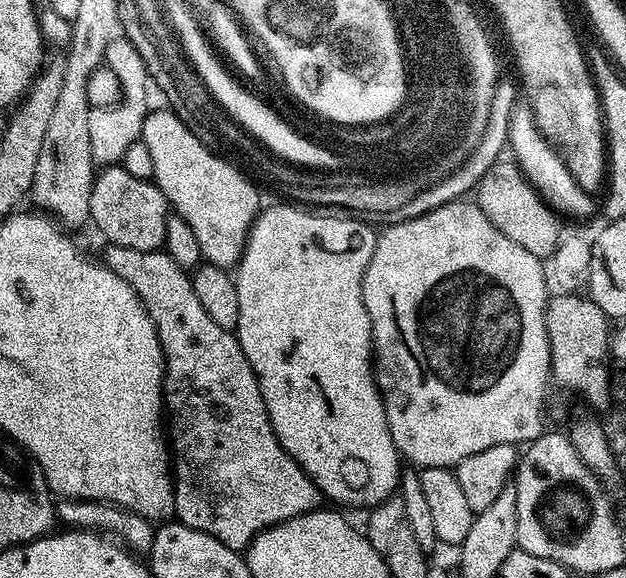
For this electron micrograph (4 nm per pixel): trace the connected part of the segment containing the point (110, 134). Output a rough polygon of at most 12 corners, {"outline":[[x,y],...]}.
{"outline":[[118,38],[105,64],[122,94],[90,108],[87,135],[97,166],[120,165],[151,111],[139,50]]}

